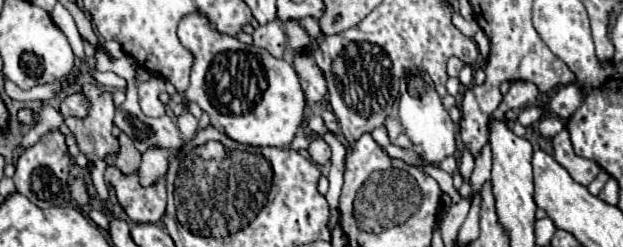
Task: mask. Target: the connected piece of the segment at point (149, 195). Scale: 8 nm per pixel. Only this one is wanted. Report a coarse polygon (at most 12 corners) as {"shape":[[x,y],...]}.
{"shape":[[108,166],[106,182],[132,222],[160,222],[166,186]]}

